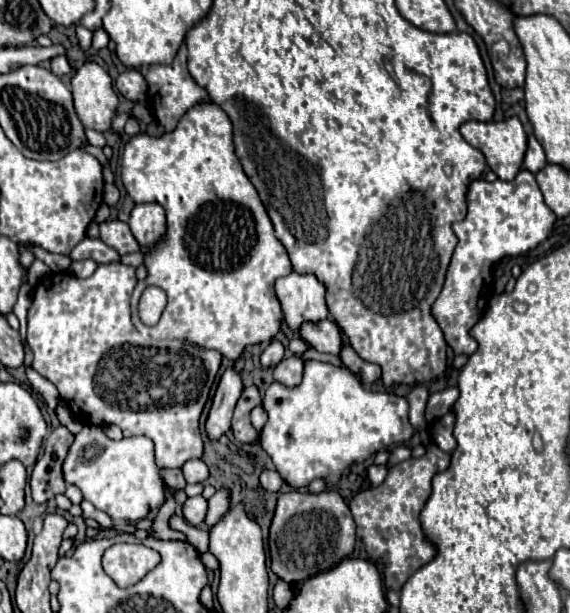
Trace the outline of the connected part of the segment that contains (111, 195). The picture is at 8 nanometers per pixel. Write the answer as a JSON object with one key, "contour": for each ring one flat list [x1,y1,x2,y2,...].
{"contour":[[105,184,104,186,104,202,108,206,114,207,118,203,120,192,115,184]]}

